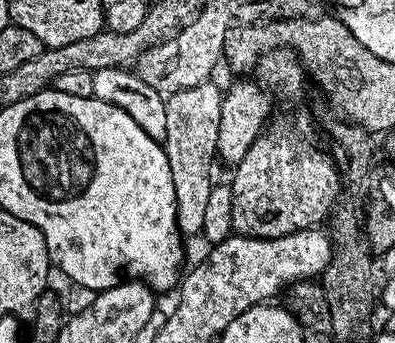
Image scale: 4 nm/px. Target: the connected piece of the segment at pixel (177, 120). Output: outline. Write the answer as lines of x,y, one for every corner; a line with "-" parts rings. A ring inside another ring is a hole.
214,81
196,85
192,89
173,92
166,99
168,129
164,146
168,165
172,169
172,189
176,189
176,221
183,236
201,236
208,193
212,186
210,166
216,163
220,109
224,91

